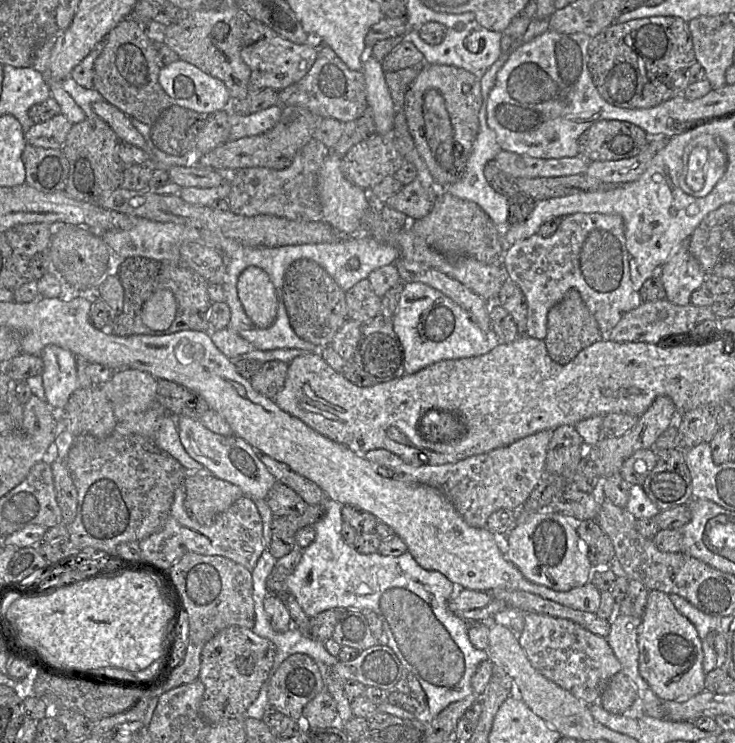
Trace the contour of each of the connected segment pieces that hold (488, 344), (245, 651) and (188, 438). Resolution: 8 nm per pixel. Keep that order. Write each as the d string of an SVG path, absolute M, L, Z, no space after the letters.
M404 283L392 323L404 350L404 373L407 375L439 361L481 356L499 342L496 336L492 341L464 308L423 283Z
M230 626L221 630L216 635L214 635L204 645L202 649L202 655L201 655L199 679L204 684L204 693L199 705L199 714L202 717L202 719L209 724L219 724L230 719L244 719L246 717L245 715L246 715L247 709L257 699L263 684L265 683L265 681L267 680L270 674L270 670L274 663L275 655L276 655L276 647L272 641L255 634L251 629L247 629L245 627Z
M175 417L179 438L186 452L213 476L238 486L252 500L265 500L276 479L267 470L251 445L242 438L223 436L207 429L199 420Z

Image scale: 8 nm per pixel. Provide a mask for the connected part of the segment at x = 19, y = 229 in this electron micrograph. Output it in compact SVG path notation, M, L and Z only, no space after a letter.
M43 223L16 225L3 234L8 244L19 254L31 258L48 250L53 227Z

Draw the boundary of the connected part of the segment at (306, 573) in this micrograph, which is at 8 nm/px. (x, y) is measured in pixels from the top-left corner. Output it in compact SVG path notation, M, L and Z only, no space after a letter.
M326 499L324 514L314 524L315 539L302 550L302 558L295 570L285 579L289 592L308 617L325 610L357 609L371 610L380 618L388 645L397 655L403 668L420 682L427 696L427 717L437 716L449 704L461 700L471 693L471 679L478 665L490 658L486 650L472 645L468 636L469 624L455 615L448 602L459 588L438 571L422 568L407 551L400 556L384 556L379 552L362 554L353 545L347 544L341 535L343 524L342 504Z

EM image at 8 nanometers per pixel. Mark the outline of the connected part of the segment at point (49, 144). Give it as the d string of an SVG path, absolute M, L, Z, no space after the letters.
M62 114L34 124L25 134L27 144L47 149L61 149L73 124Z

